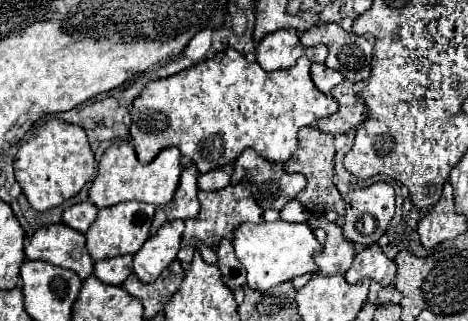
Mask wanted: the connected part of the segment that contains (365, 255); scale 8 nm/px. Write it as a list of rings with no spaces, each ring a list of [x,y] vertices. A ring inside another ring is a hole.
[[[372,243],[370,247],[366,247],[364,251],[356,253],[352,267],[346,271],[346,281],[348,283],[356,283],[364,277],[378,281],[382,287],[390,285],[394,281],[396,275],[396,263],[390,261],[378,243]]]

